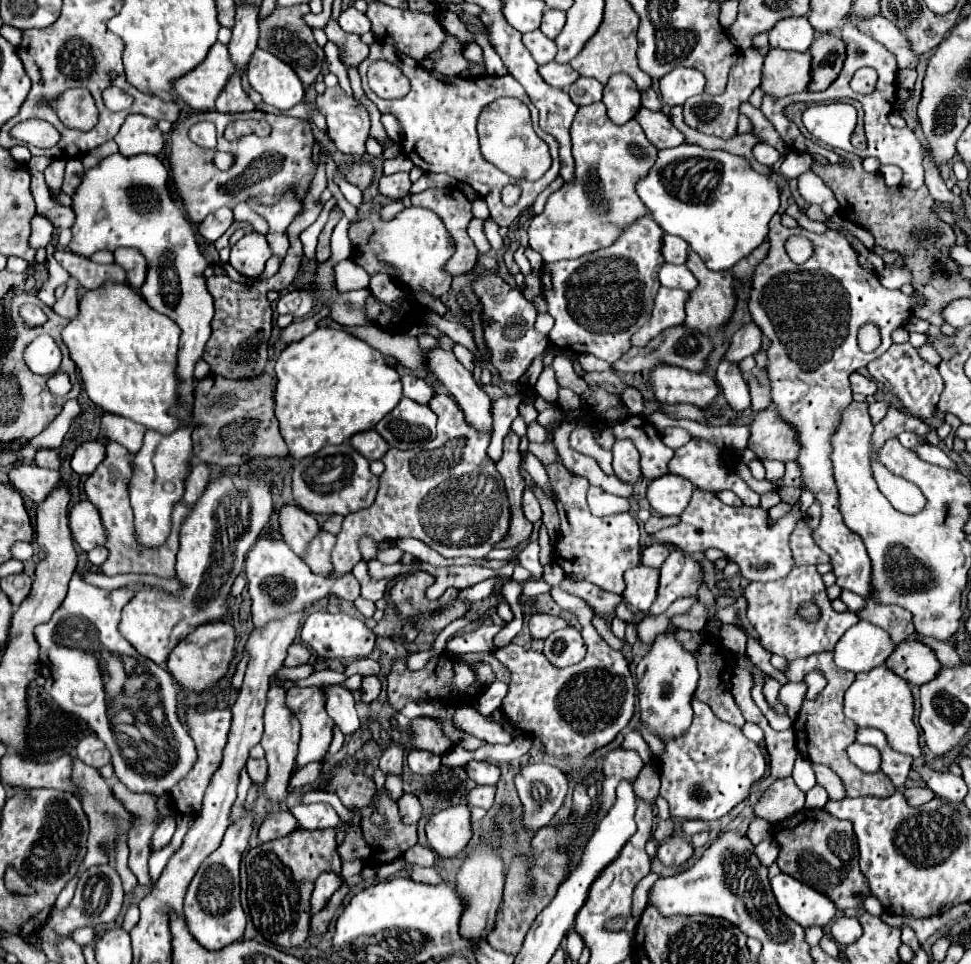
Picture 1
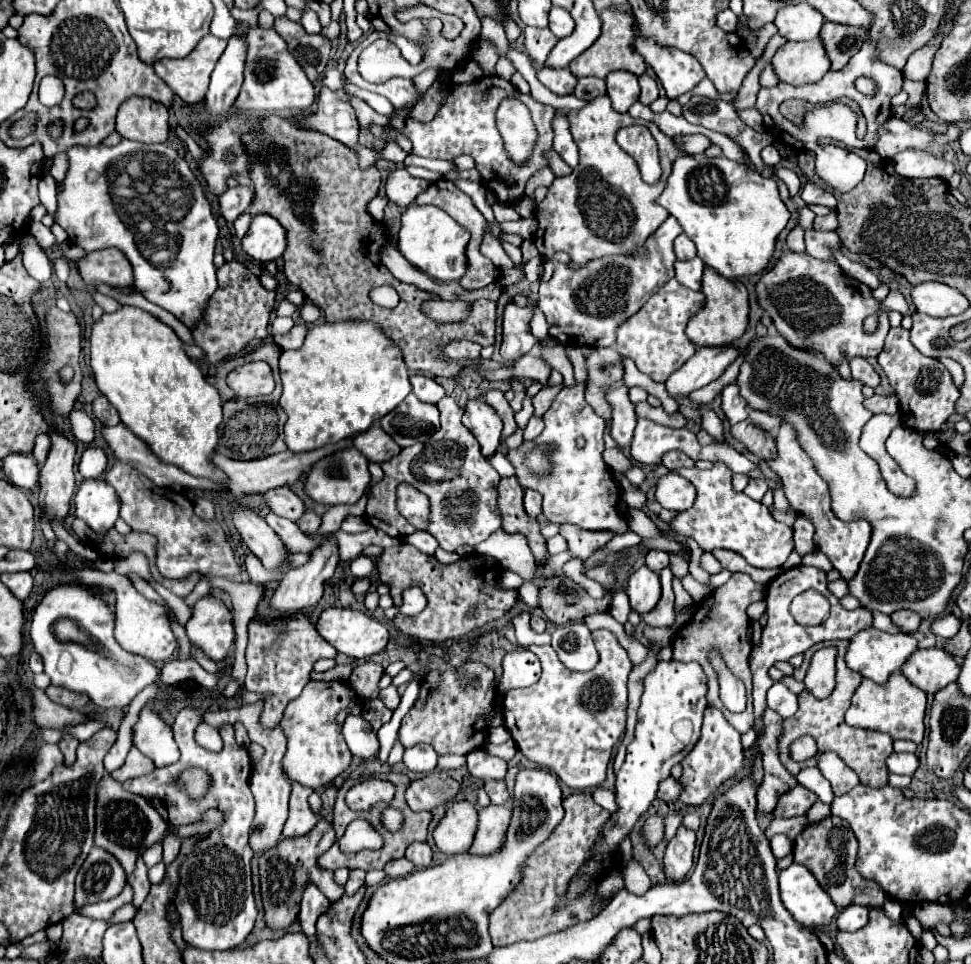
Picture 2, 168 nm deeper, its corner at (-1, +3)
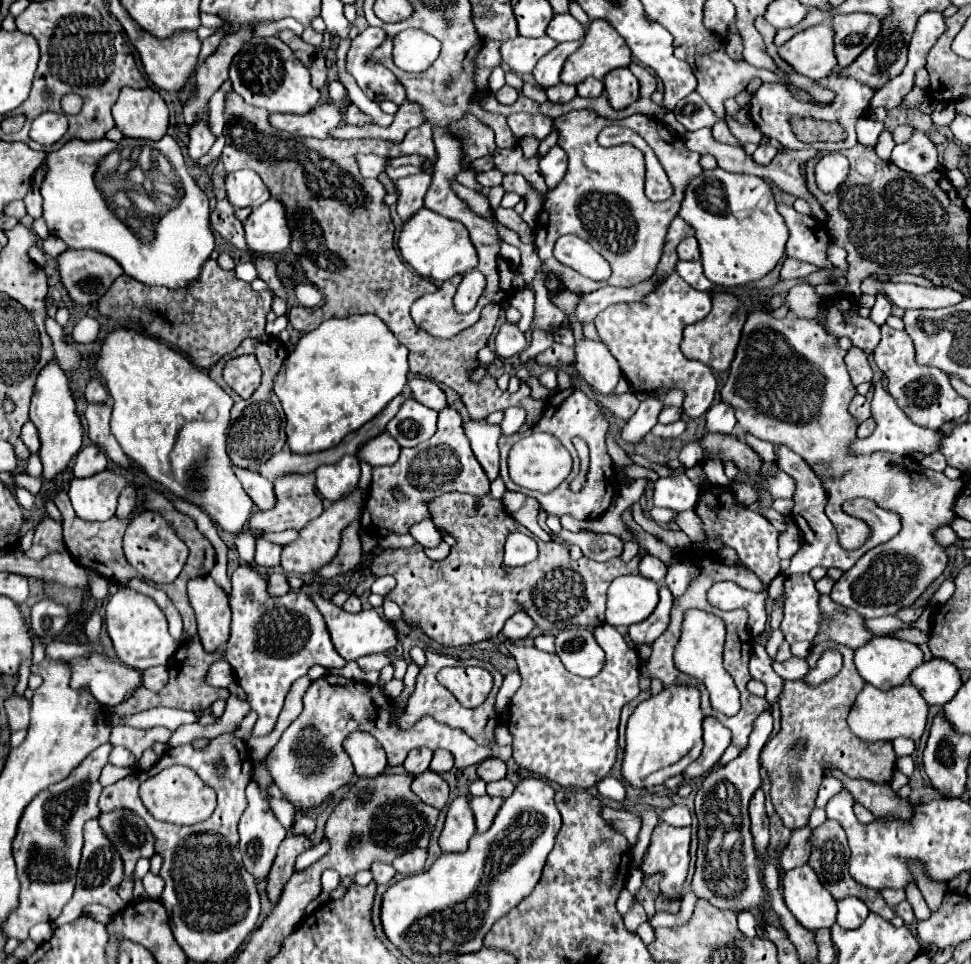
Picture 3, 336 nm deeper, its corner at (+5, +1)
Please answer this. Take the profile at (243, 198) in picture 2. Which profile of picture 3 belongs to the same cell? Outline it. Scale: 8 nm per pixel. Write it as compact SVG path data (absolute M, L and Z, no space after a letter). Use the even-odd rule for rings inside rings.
M238 170L226 176L226 198L234 208L258 208L270 198L268 188L252 170Z

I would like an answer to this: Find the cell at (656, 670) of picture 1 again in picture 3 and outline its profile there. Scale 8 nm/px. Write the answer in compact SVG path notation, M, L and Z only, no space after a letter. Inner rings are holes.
M672 684L660 694L640 702L626 726L622 780L634 788L652 788L680 774L702 750L702 718L700 690L692 684Z

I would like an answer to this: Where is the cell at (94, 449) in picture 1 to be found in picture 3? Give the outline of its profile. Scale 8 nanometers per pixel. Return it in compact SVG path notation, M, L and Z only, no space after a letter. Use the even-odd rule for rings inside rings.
M90 444L76 454L74 468L72 468L76 478L94 476L96 472L102 472L102 470L106 470L106 454L98 446Z

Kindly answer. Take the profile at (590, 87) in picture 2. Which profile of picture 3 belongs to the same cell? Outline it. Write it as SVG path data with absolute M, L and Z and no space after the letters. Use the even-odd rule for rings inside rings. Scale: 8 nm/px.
M586 78L576 88L578 88L578 96L582 98L598 98L604 92L602 80L596 80L596 78Z

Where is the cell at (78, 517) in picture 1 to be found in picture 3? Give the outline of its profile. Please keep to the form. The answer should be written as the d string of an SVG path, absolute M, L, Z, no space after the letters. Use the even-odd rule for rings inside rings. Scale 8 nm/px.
M104 470L88 478L74 478L68 496L80 518L86 522L104 522L114 516L118 496L126 486L134 486L134 482L118 472Z

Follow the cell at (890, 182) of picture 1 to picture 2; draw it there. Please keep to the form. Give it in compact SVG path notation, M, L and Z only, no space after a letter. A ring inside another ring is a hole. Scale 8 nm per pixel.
M916 148L898 152L898 156L894 156L894 164L896 164L896 172L906 178L938 176L942 180L948 180L954 174L952 162L938 158L926 150L916 150Z

